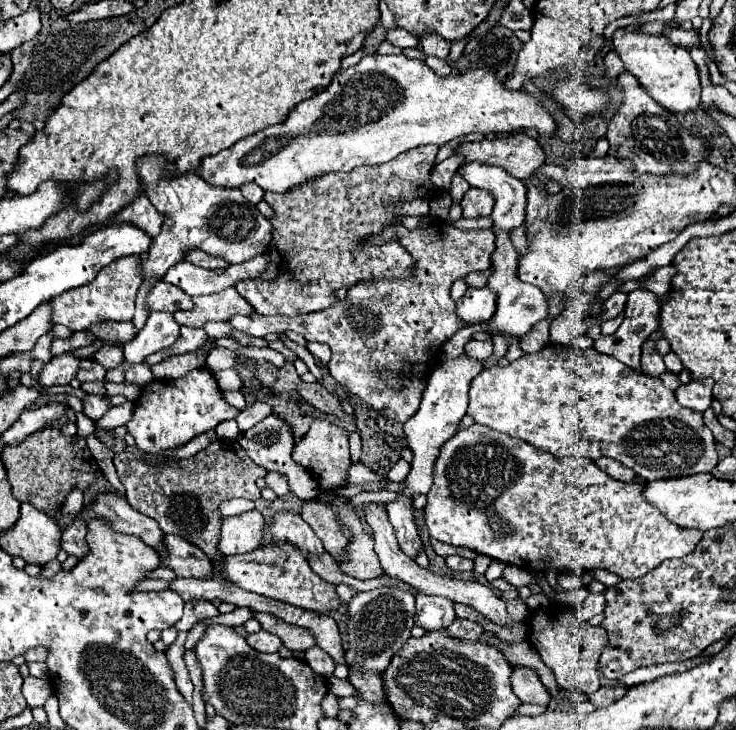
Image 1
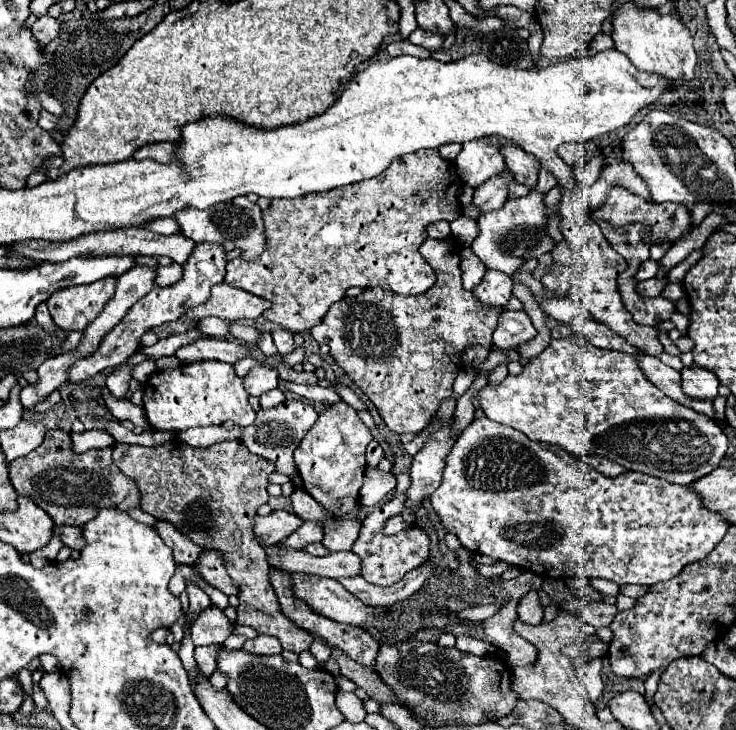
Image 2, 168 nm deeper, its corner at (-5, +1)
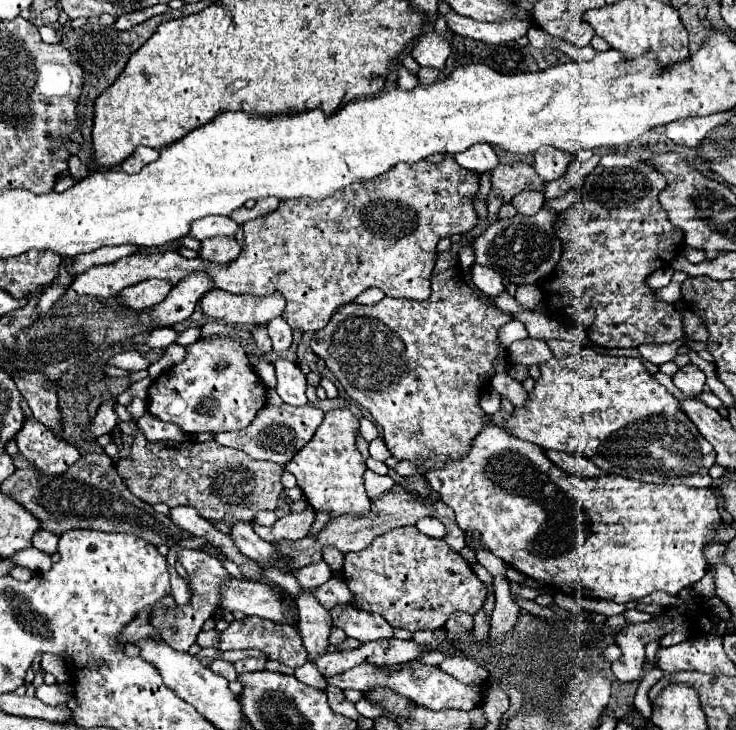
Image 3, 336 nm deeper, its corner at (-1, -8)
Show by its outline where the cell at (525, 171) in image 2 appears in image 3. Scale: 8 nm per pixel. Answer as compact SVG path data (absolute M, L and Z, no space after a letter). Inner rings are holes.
M520 192L512 198L510 204L518 210L518 214L530 216L530 214L536 214L542 208L544 194L542 192Z

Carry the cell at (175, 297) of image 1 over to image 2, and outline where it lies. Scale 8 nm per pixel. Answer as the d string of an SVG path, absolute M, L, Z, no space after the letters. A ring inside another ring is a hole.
M198 243L196 249L194 249L194 253L190 255L190 259L184 265L184 277L178 283L174 283L174 285L168 287L158 287L156 285L150 291L150 295L146 295L146 299L142 299L134 307L130 307L130 311L126 313L126 317L108 335L102 337L98 349L92 355L74 361L74 365L68 371L68 381L82 381L82 379L94 377L96 373L100 373L106 367L118 367L130 355L136 353L136 349L140 347L140 337L142 337L144 331L154 329L154 327L158 327L162 323L180 319L186 309L196 307L200 303L206 303L208 297L210 297L212 285L218 285L224 279L224 273L226 273L226 269L224 269L226 267L224 255L226 255L226 251L222 247L218 247L218 245Z

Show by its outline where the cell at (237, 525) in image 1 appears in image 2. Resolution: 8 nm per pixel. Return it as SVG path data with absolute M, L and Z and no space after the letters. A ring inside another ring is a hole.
M272 511L266 517L254 519L254 535L262 545L276 545L284 537L288 537L294 529L302 525L302 519L294 513L286 511Z

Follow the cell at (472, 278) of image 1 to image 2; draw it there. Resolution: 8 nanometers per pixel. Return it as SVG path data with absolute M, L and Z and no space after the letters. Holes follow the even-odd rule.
M530 191L530 195L520 199L508 199L502 209L478 217L480 235L472 243L472 251L488 269L496 269L506 275L512 275L528 259L538 259L540 255L554 249L552 239L546 235L542 199L544 195L540 195L538 191Z

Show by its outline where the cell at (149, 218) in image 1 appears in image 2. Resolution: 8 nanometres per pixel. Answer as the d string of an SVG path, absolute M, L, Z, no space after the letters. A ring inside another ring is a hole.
M156 219L156 223L146 225L148 231L154 231L158 235L174 235L178 233L178 225L174 219Z

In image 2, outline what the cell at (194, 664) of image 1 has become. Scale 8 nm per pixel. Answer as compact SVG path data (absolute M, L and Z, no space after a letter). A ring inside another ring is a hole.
M206 645L206 647L196 647L196 651L194 651L198 669L206 677L210 677L216 671L216 649L218 649L218 645Z

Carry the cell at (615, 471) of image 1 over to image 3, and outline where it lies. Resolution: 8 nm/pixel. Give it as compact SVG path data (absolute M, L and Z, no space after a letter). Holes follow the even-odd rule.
M544 450L544 454L558 466L562 468L564 472L570 472L570 474L582 474L582 476L600 476L602 470L598 470L590 460L586 458L576 458L576 456L570 456L566 452L556 452L556 450Z

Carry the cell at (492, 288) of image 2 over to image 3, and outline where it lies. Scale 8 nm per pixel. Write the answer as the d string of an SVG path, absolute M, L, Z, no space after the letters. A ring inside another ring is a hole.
M472 264L470 266L470 272L472 272L474 284L480 290L484 290L488 296L498 296L500 292L504 292L502 278L492 268L486 268L486 266L480 266L480 264Z

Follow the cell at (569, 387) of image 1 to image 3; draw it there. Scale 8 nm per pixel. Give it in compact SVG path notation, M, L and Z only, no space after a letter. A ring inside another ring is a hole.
M590 346L580 348L580 352L566 356L566 358L550 358L548 362L540 364L540 380L536 382L534 390L530 392L530 400L526 402L526 406L516 408L514 416L508 418L506 428L512 436L520 438L520 440L528 440L538 444L544 450L560 450L566 454L574 454L574 456L584 456L588 460L592 460L602 472L606 474L620 474L626 478L636 478L642 482L654 482L654 484L688 484L694 488L706 488L712 484L712 478L708 476L710 466L714 464L714 448L710 448L708 440L702 440L702 436L698 436L698 428L694 428L694 424L690 424L690 418L682 412L682 408L678 408L678 400L644 368L644 364L638 358L628 358L628 356L610 356L610 354L600 354ZM668 448L690 448L690 458L684 456L674 456L668 452Z

